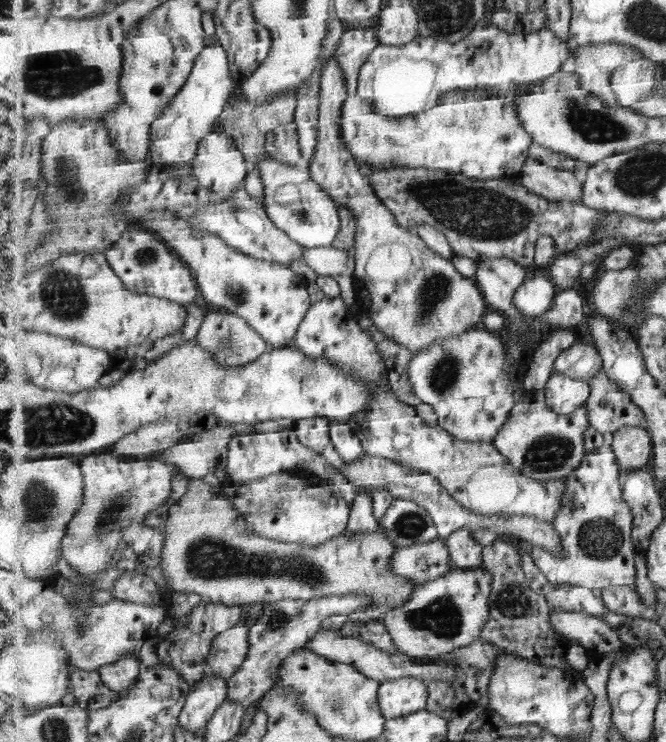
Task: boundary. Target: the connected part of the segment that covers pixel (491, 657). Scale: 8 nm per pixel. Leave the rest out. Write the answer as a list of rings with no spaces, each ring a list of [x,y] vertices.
[[[480,638],[473,641],[469,646],[457,648],[450,654],[445,654],[440,658],[440,663],[439,659],[435,663],[427,659],[425,661],[411,659],[415,663],[452,665],[456,669],[457,677],[455,677],[455,681],[449,682],[449,679],[445,679],[445,681],[433,681],[429,683],[429,700],[426,709],[429,712],[445,717],[447,721],[451,721],[454,718],[465,716],[469,709],[482,710],[489,707],[488,683],[485,682],[495,674],[496,658],[501,654],[502,648],[500,646]]]

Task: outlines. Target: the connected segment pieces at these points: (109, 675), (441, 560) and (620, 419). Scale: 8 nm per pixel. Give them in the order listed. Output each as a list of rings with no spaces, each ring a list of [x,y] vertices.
[[[135,653],[132,658],[125,658],[117,663],[106,665],[98,672],[111,689],[125,691],[137,682],[139,675],[143,672],[143,665],[138,654]]]
[[[439,536],[428,543],[416,544],[410,547],[398,547],[395,554],[393,554],[393,558],[391,558],[391,571],[395,571],[397,575],[409,577],[411,581],[415,581],[416,585],[419,586],[445,576],[454,567],[447,539]]]
[[[601,368],[601,372],[588,384],[591,396],[587,398],[585,407],[589,409],[589,421],[593,428],[608,438],[621,427],[647,428],[645,412],[607,374],[605,368]]]

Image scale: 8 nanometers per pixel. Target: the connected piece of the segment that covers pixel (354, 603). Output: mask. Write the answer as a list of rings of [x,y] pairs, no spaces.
[[[348,595],[348,596],[327,596],[314,600],[285,600],[277,603],[269,603],[264,605],[263,615],[252,626],[250,633],[250,650],[245,662],[230,679],[228,679],[228,687],[230,688],[229,698],[237,703],[243,703],[245,707],[256,702],[261,702],[267,691],[274,685],[274,674],[277,674],[281,664],[294,654],[297,649],[303,649],[311,639],[321,631],[322,623],[327,619],[336,615],[346,616],[353,612],[365,610],[371,607],[371,602],[364,595]]]

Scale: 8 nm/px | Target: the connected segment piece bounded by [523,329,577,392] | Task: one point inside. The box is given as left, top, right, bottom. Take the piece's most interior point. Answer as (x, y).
(540, 369)

